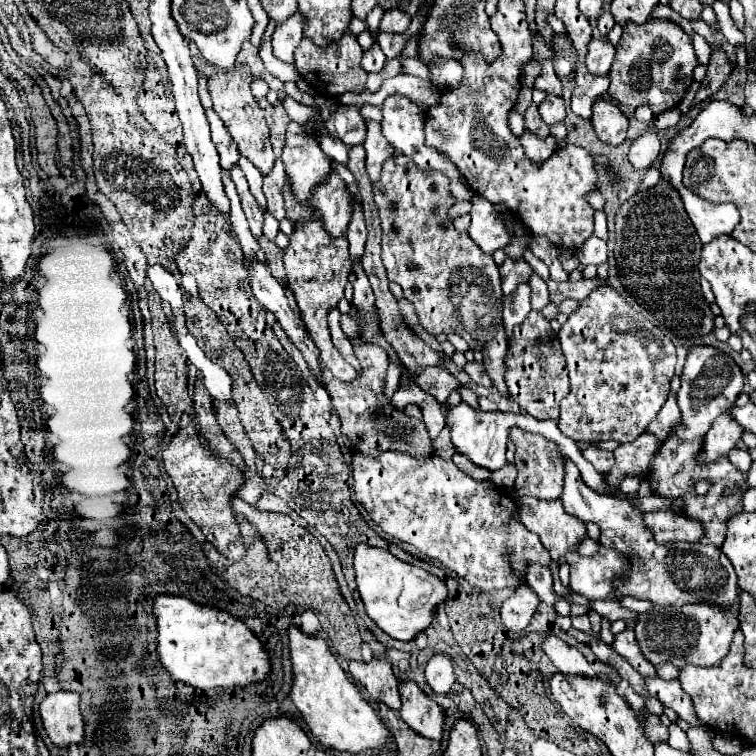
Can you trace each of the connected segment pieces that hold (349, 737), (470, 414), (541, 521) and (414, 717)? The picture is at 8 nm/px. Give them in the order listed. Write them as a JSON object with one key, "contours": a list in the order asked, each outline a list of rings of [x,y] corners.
{"contours":[[[[289,627],[289,647],[291,647],[291,663],[293,663],[293,689],[289,693],[291,701],[303,715],[309,731],[315,739],[327,747],[347,753],[363,753],[369,749],[393,751],[397,749],[389,729],[377,717],[373,707],[361,697],[359,689],[349,681],[335,655],[329,651],[323,637],[309,637],[301,633],[297,627]]],[[[463,401],[457,407],[453,407],[445,415],[445,425],[451,431],[451,443],[453,443],[455,451],[465,455],[477,467],[485,467],[489,471],[501,469],[507,463],[505,451],[507,451],[507,437],[509,437],[509,429],[511,429],[511,427],[507,427],[507,421],[501,415],[505,415],[505,413],[477,411]]],[[[519,497],[519,519],[533,531],[551,559],[563,561],[567,551],[577,549],[585,537],[585,523],[563,511],[561,499],[541,501],[537,497]]],[[[405,681],[399,687],[399,693],[403,701],[399,711],[401,719],[419,735],[441,741],[445,725],[443,709],[433,699],[429,699],[415,681]]]]}

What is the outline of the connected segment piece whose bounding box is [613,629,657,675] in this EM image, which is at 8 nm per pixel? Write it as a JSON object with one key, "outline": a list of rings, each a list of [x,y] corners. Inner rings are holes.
{"outline":[[[625,629],[625,631],[617,633],[617,635],[615,635],[615,641],[613,641],[613,649],[615,649],[619,655],[623,655],[641,675],[657,675],[657,673],[655,673],[655,667],[653,667],[653,665],[645,659],[645,655],[641,653],[633,629]]]}

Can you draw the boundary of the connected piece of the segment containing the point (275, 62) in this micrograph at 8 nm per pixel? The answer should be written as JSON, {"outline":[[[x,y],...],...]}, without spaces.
{"outline":[[[269,21],[267,31],[265,31],[265,37],[263,37],[263,41],[261,41],[259,57],[261,57],[263,65],[265,65],[265,69],[267,69],[271,75],[275,75],[277,79],[281,79],[281,81],[299,81],[299,73],[297,73],[295,65],[287,65],[287,63],[283,63],[281,59],[277,59],[277,57],[273,55],[271,35],[273,35],[275,27],[277,27],[277,23],[275,23],[275,21]]]}

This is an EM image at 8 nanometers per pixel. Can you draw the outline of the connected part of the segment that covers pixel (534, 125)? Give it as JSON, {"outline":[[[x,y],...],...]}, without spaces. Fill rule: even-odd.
{"outline":[[[531,103],[525,111],[525,129],[533,135],[537,135],[539,139],[547,139],[549,137],[549,125],[541,119],[539,111],[537,111],[537,105]]]}

